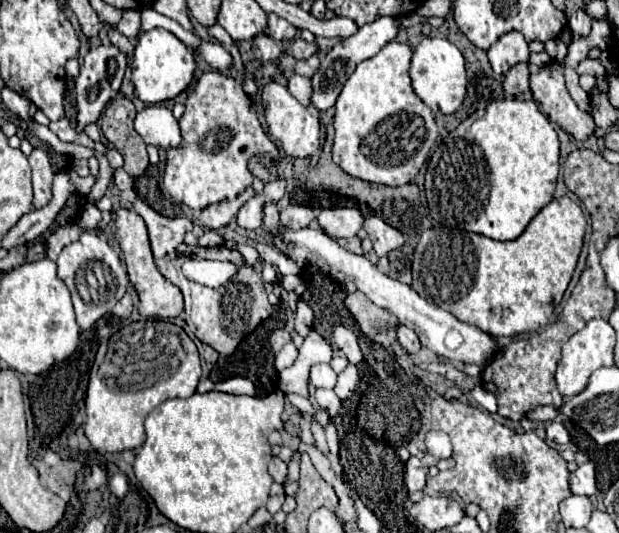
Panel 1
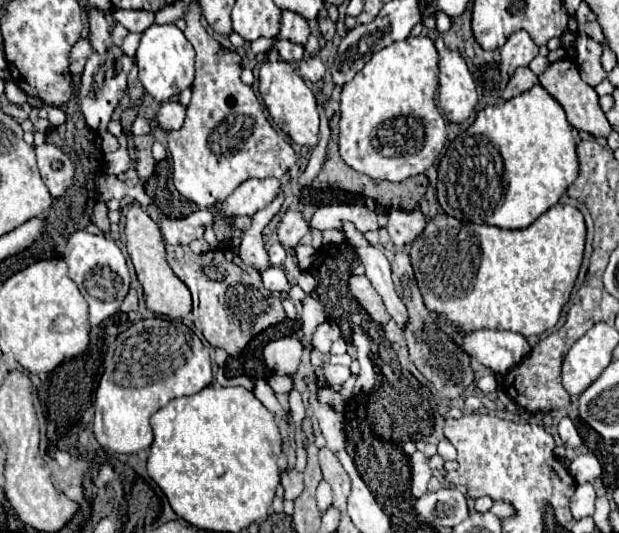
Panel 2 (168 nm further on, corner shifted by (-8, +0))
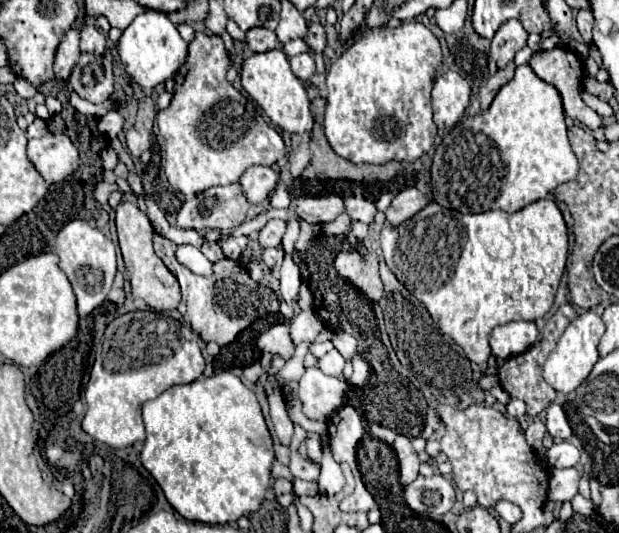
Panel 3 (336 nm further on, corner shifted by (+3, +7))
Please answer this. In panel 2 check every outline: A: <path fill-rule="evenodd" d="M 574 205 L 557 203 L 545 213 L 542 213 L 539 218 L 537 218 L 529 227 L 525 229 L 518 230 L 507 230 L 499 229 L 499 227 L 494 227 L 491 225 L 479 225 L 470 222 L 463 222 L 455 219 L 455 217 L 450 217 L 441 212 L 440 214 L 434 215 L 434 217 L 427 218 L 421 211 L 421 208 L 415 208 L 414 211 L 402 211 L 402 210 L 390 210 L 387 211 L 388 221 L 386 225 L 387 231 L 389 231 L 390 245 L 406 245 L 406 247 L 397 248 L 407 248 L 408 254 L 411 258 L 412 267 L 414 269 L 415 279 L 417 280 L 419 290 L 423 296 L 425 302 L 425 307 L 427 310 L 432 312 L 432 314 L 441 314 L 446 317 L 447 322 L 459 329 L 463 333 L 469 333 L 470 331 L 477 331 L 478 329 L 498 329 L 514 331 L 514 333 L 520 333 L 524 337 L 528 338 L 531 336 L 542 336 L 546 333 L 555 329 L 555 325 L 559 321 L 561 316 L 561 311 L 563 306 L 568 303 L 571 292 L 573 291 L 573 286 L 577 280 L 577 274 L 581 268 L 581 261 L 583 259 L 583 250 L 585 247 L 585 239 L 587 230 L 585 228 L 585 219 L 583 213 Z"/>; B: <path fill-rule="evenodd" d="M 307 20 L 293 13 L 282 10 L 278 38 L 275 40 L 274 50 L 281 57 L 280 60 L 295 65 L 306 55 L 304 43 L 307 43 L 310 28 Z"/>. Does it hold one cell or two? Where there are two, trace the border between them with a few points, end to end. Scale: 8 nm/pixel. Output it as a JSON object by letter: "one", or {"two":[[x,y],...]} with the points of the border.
{"A":{"two":[[427,218],[425,226],[408,247]]},"B":{"two":[[278,38],[287,38],[303,44]]}}

